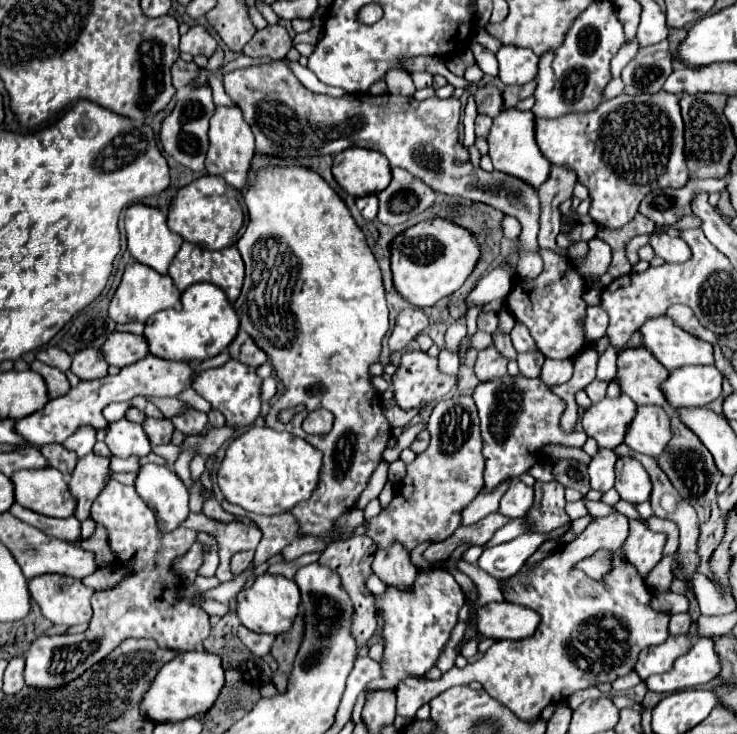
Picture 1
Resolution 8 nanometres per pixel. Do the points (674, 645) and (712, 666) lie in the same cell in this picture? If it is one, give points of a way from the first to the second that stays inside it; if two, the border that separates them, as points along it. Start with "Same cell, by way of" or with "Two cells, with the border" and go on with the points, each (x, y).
Two cells, with the border (644, 681), (648, 680), (653, 674), (670, 672), (673, 669), (675, 660), (689, 651), (693, 640)

